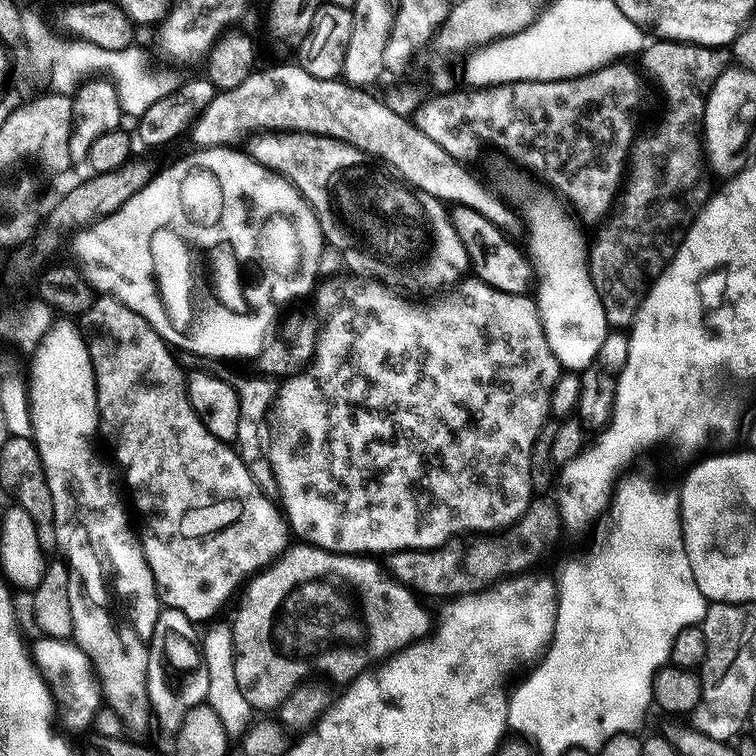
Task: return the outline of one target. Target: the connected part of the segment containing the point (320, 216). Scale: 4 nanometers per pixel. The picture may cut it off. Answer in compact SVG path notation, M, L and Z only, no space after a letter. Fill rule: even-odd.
M266 132L257 134L247 141L246 151L254 162L258 162L272 173L283 176L296 187L301 199L310 204L314 216L320 222L332 217L329 212L327 195L329 180L333 174L365 163L364 152L329 136L314 135L313 132Z

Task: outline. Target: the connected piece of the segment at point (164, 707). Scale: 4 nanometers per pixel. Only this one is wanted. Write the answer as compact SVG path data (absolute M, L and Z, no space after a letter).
M161 607L158 622L148 641L148 669L146 686L148 687L148 707L157 724L169 738L179 733L186 714L194 706L208 699L210 674L204 665L203 651L192 639L196 636L197 625L186 618L180 610Z

